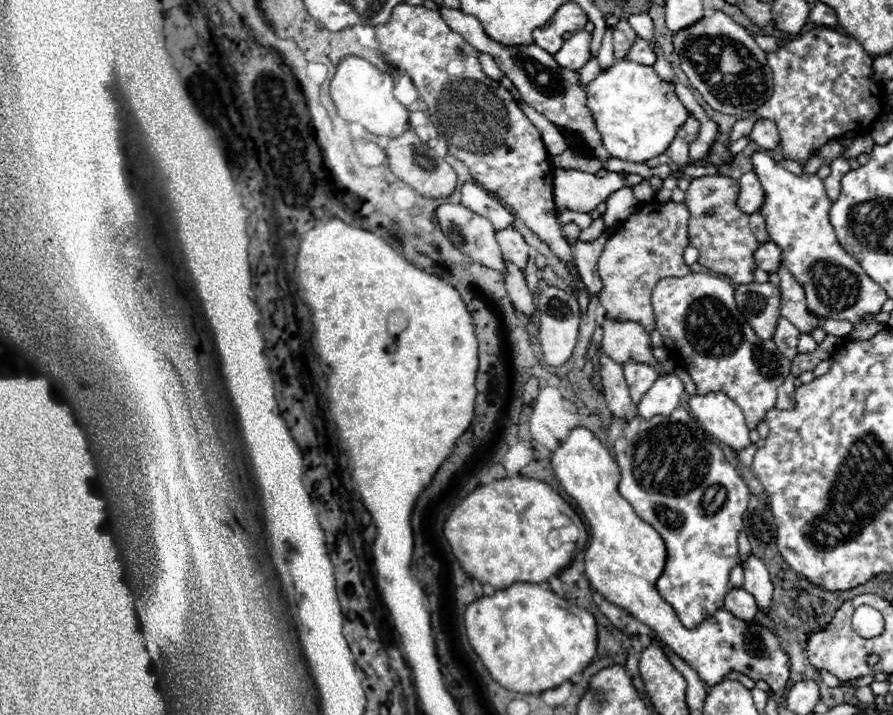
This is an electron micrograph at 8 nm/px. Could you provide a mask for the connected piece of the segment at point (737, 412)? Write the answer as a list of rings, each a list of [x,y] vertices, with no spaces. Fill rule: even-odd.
[[[724,393],[690,397],[688,405],[694,419],[702,425],[708,437],[716,439],[736,453],[752,445],[742,409]]]

